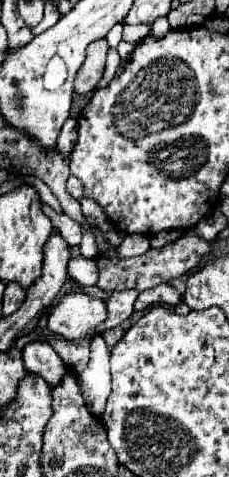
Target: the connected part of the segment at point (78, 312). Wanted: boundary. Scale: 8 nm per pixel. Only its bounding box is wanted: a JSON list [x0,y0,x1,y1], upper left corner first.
[46,280,106,340]

